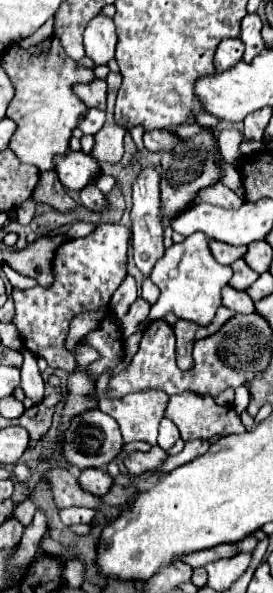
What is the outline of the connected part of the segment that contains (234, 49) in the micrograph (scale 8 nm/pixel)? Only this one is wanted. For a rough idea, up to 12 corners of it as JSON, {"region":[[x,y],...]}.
{"region":[[224,39],[214,55],[222,73],[242,61],[244,43]]}

